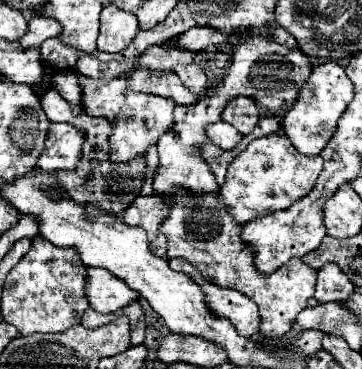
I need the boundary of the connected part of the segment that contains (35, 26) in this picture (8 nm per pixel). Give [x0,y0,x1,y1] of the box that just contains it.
[20,16,62,48]

